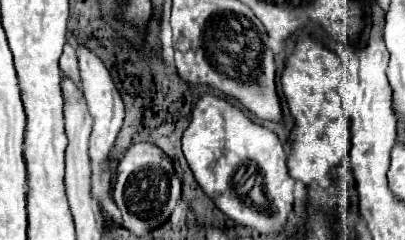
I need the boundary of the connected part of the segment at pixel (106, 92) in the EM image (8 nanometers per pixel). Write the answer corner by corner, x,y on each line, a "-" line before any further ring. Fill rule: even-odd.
86,47
78,49
78,59
80,59
80,77
82,77
82,89
84,89
84,99
88,103
88,111
94,119
94,125
92,125
92,135
90,135
90,159
94,163
94,179
92,179
92,195
94,199
102,205
102,199
104,195
110,193
110,173
108,171
102,171
100,167
106,163
108,159
108,153
114,145
114,139
122,127
122,121
124,121
124,103
122,103
122,97
108,73
108,69
104,67
104,63
94,55
90,53

